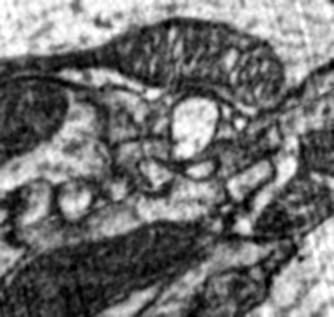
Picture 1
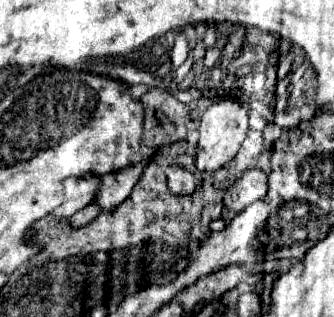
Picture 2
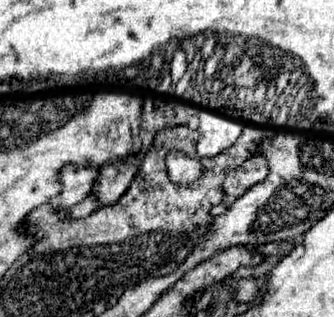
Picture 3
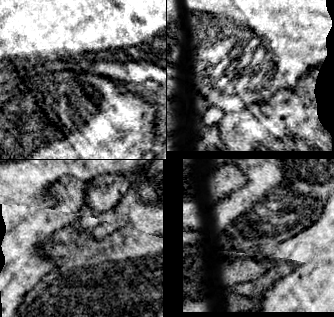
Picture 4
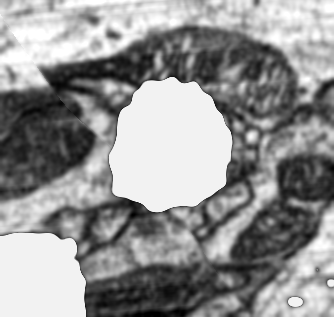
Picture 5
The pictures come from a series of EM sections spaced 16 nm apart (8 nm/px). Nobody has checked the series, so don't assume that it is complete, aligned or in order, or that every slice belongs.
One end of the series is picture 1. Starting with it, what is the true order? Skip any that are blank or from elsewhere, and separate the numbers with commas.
1, 4, 5, 3, 2

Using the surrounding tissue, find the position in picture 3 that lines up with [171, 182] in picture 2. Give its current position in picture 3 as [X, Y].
[171, 171]

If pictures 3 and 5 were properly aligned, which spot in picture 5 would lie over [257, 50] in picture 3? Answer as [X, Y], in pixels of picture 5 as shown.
[236, 46]

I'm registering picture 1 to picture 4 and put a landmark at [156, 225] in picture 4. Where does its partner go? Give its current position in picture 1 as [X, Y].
[158, 214]

